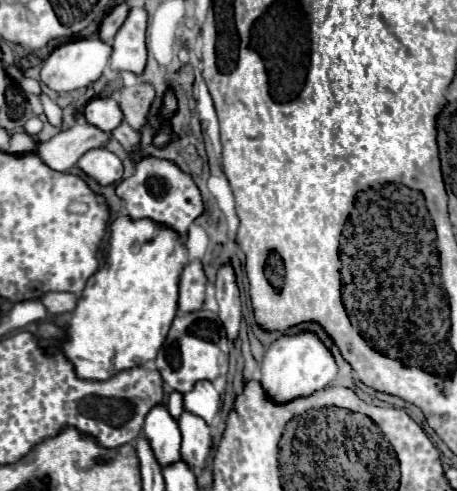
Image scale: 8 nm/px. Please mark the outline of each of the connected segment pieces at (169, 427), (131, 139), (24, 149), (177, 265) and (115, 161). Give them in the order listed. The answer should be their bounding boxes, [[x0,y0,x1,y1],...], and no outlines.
[[143,402,181,466],[113,122,139,150],[9,134,35,156],[39,214,189,380],[77,148,123,186]]

